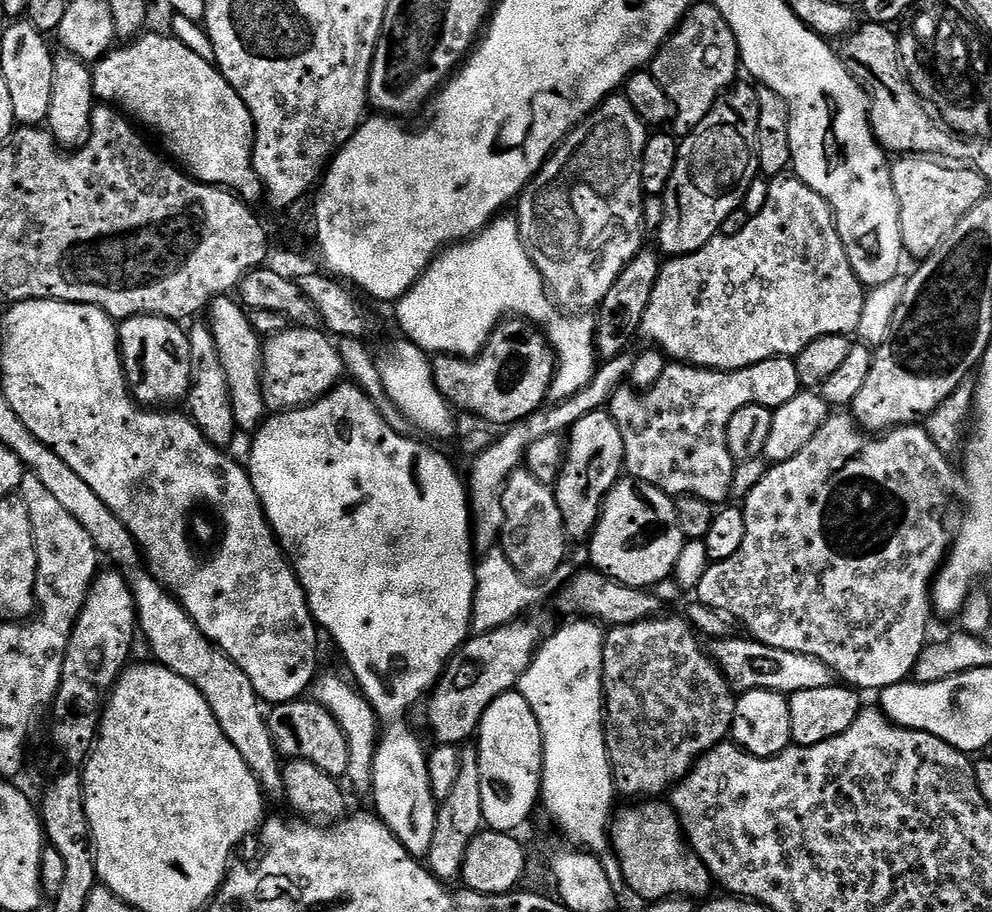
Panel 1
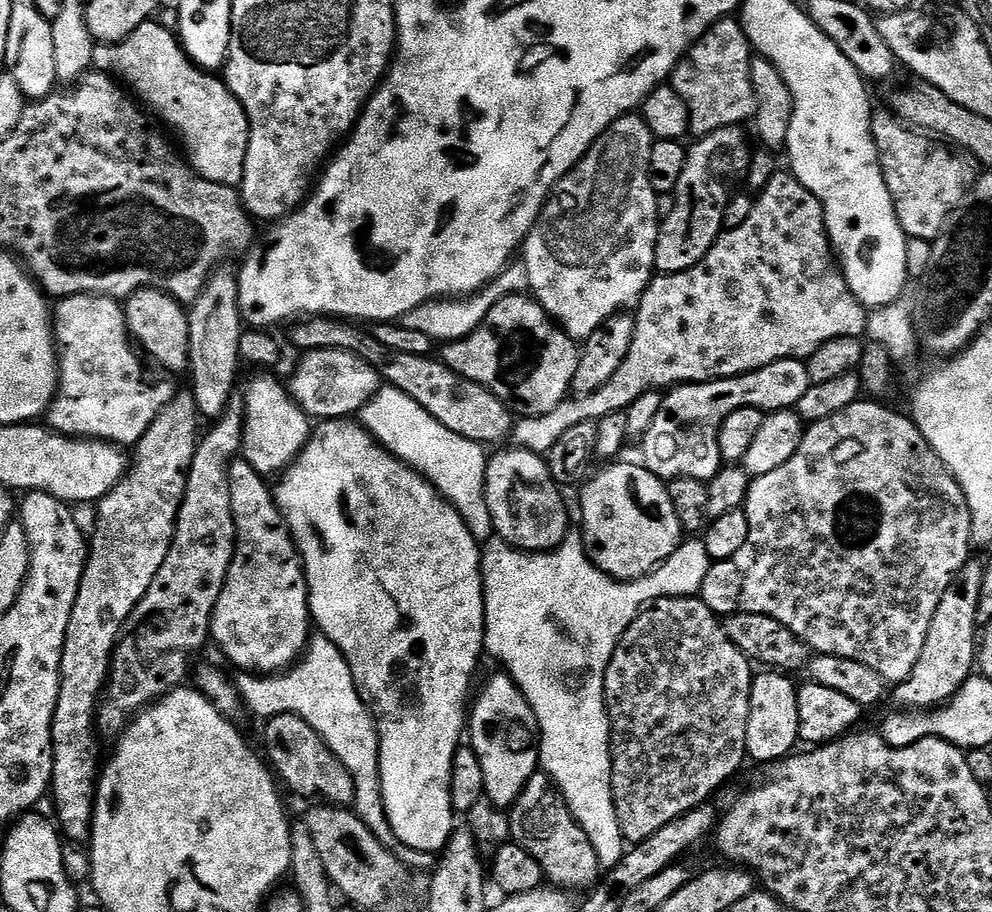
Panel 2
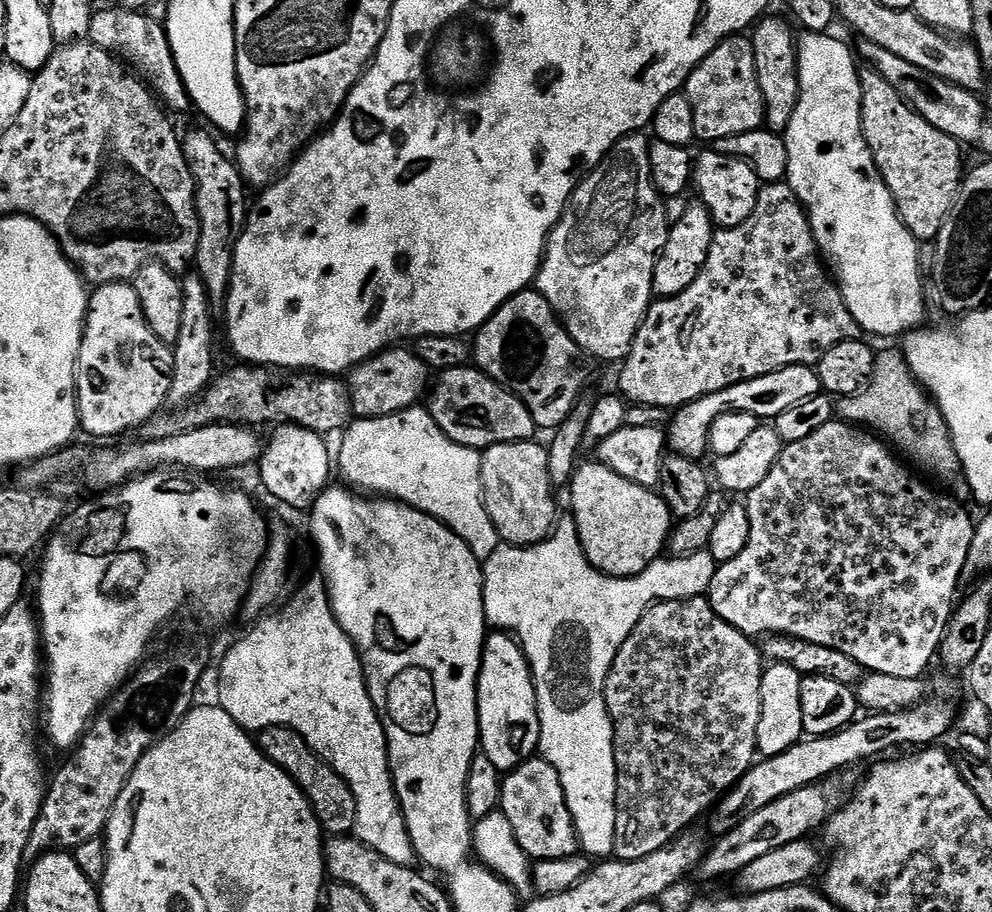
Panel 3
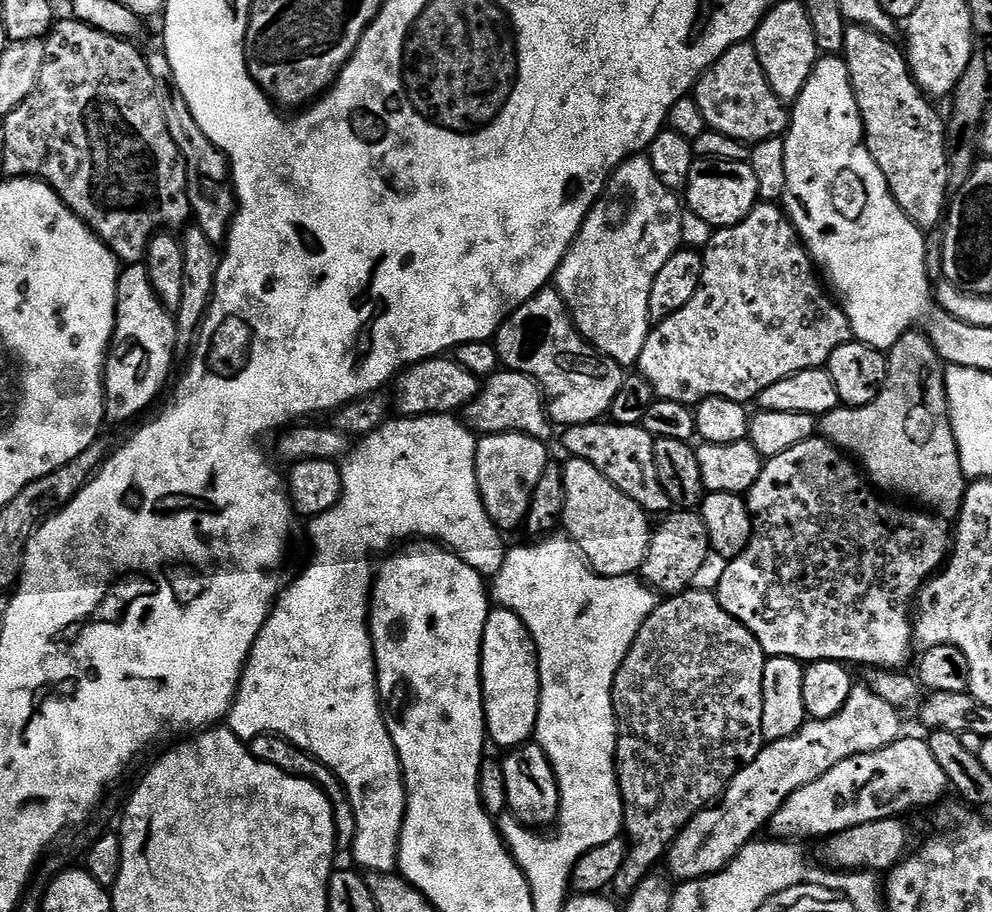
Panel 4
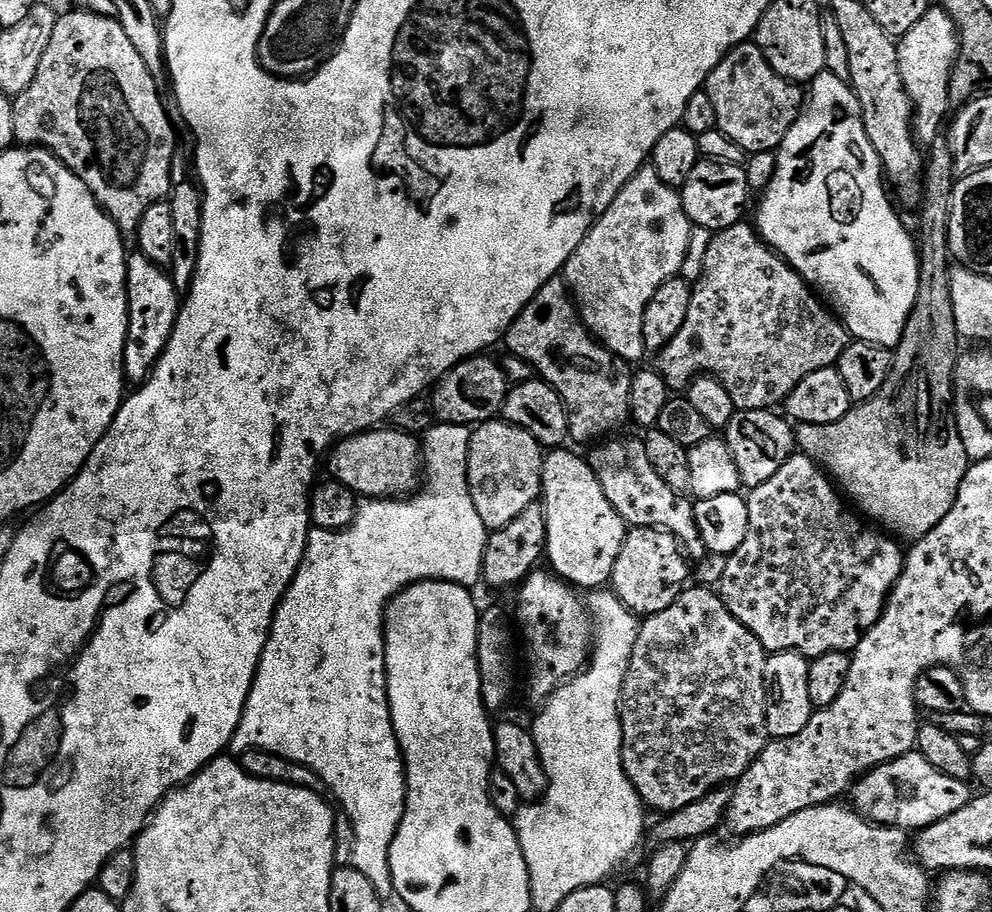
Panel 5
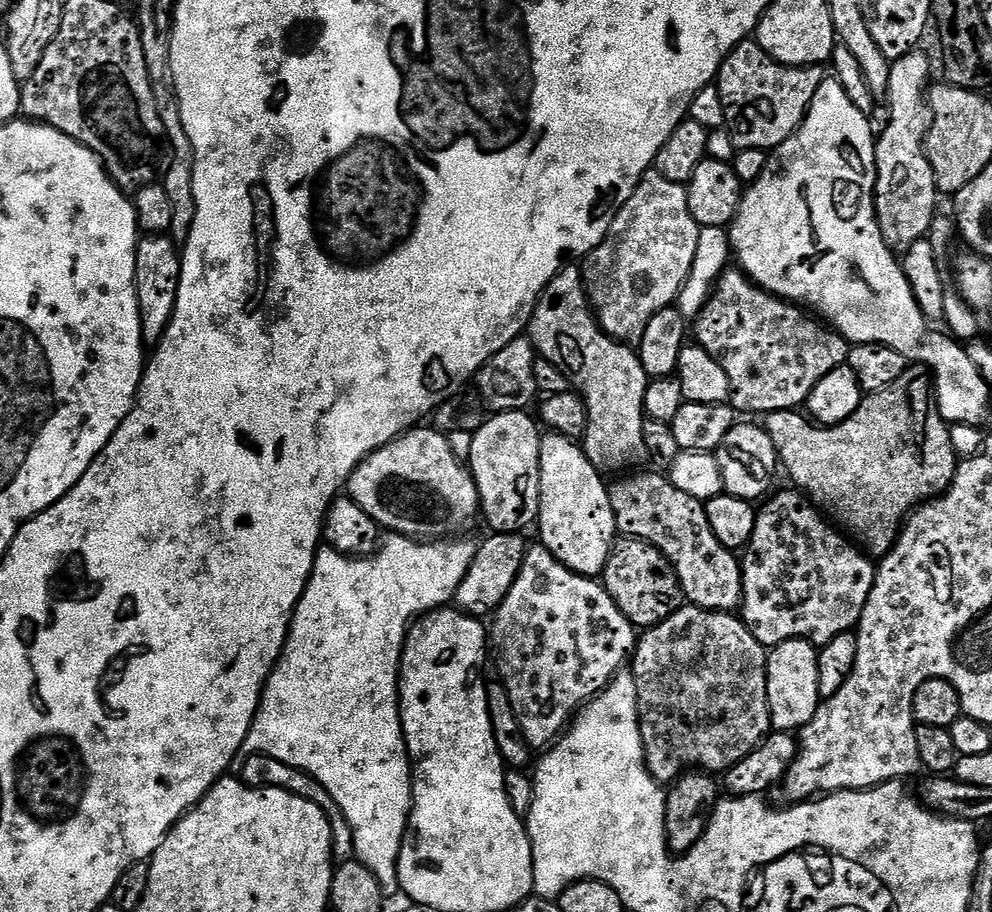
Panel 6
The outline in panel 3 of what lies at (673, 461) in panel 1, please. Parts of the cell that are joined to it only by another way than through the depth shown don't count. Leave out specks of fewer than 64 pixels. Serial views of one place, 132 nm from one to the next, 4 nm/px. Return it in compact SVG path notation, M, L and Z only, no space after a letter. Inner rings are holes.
M807 364L786 366L774 374L766 374L762 378L743 380L726 390L706 394L694 402L675 409L666 425L667 447L677 456L700 460L703 457L703 452L709 451L710 426L714 426L714 422L718 418L722 418L722 414L745 412L746 414L754 414L758 418L764 418L764 416L774 418L778 414L782 414L782 410L790 410L790 406L803 402L806 398L819 396L821 392L820 379L815 367Z

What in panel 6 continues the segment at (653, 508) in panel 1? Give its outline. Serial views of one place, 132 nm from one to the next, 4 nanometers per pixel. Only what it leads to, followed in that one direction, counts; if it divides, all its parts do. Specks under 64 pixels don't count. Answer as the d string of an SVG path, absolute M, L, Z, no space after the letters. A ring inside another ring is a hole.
M549 431L541 439L539 543L546 550L550 550L550 554L554 554L558 562L562 562L571 572L576 572L580 576L599 577L618 539L614 510L608 497L609 485L606 480L604 484L604 480L605 477L592 465L590 458L586 458L583 447L577 441L553 431Z

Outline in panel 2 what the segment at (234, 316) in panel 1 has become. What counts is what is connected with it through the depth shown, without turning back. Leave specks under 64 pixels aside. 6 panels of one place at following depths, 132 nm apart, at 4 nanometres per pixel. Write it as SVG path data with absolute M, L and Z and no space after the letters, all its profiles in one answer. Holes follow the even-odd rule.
M256 376L242 393L245 402L244 433L240 443L242 458L260 476L275 477L289 468L307 446L313 421L292 401L292 393L276 376Z

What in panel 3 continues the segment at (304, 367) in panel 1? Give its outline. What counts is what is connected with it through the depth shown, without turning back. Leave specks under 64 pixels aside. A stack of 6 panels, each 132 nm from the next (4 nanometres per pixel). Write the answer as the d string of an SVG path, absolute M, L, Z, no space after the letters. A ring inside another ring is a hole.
M392 346L371 360L362 361L347 373L346 385L351 393L351 415L368 420L372 416L389 416L417 407L429 391L430 369L412 350L404 346Z

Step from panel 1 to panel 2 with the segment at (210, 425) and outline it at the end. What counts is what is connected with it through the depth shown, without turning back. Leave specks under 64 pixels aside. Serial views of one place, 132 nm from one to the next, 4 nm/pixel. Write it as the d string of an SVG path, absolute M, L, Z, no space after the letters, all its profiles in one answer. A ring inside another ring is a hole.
M228 266L217 267L216 271L209 275L202 294L198 294L198 298L187 309L188 325L190 326L190 346L188 347L186 372L187 375L192 375L190 390L194 394L197 413L205 421L208 419L208 422L215 422L222 415L227 408L227 403L230 402L232 393L237 389L236 375L240 372L240 366L242 367L239 340L246 331L240 315L240 281L233 269L231 272L230 269L224 267Z

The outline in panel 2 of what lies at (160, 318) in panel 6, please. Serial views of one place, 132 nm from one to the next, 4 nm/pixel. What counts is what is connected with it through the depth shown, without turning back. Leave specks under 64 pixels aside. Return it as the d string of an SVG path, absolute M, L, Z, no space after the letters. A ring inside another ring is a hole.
M66 296L57 304L60 305L57 308L55 305L51 321L58 353L58 387L52 407L46 413L47 427L62 436L102 440L117 446L135 446L142 434L146 434L150 422L154 422L156 415L172 401L173 389L152 389L144 381L141 357L130 343L121 301L111 300L108 296Z

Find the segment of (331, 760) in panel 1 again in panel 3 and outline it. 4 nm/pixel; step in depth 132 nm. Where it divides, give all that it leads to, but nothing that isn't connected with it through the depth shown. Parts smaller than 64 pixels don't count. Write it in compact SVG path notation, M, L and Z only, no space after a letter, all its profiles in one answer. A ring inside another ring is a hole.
M275 724L258 733L258 743L264 756L270 758L270 762L274 762L286 774L290 774L290 778L303 790L304 797L312 803L314 814L325 833L343 836L355 829L358 802L354 802L350 786L304 741L302 734L298 734L293 728L283 728Z

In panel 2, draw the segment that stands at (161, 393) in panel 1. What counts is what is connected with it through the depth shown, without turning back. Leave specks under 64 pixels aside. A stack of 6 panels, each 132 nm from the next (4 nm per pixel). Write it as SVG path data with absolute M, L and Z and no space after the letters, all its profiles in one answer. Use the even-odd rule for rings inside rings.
M139 288L134 295L123 301L122 307L124 321L128 324L128 335L142 352L144 347L143 355L157 360L168 372L183 373L188 367L190 346L190 326L185 305L179 304L168 292L157 288Z

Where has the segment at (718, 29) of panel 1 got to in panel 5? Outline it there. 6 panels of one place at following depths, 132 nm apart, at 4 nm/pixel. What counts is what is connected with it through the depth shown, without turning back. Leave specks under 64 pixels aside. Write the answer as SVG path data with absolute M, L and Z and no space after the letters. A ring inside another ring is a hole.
M745 42L729 50L708 75L706 91L714 101L718 132L745 154L776 152L806 107L805 89L782 78L782 74L766 62L755 42Z

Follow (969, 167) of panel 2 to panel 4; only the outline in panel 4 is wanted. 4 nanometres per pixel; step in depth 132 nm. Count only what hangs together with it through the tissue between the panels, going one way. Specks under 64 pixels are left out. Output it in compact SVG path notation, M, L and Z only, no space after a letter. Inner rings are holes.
M849 24L842 56L848 65L848 77L856 91L856 101L864 123L864 145L870 150L874 162L878 162L878 170L882 170L886 186L894 202L898 202L902 214L906 214L906 218L910 218L910 222L918 226L921 232L928 234L941 227L950 203L948 145L944 143L946 124L942 116L932 109L933 101L916 85L901 45L899 48L892 43L896 42L887 36L880 36L874 30L863 28L861 24Z

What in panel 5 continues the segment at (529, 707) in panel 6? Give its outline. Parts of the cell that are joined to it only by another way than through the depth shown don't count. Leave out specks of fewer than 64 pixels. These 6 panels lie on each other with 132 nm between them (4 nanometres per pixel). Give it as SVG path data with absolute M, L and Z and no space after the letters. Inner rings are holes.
M533 570L524 583L519 585L520 597L516 600L516 620L520 623L518 636L524 639L524 652L528 655L528 696L537 702L543 702L554 695L560 685L584 671L590 660L594 643L592 618L588 614L587 603L579 600L577 589L563 581L551 571Z

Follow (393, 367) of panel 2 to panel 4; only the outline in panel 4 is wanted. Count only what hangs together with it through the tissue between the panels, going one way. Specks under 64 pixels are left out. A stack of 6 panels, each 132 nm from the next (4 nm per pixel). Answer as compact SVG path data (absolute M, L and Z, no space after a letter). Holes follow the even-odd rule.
M507 370L495 372L481 383L479 394L462 409L462 420L471 432L480 436L517 432L548 442L554 431L554 425L548 418L546 397L540 391L539 384L526 374Z

